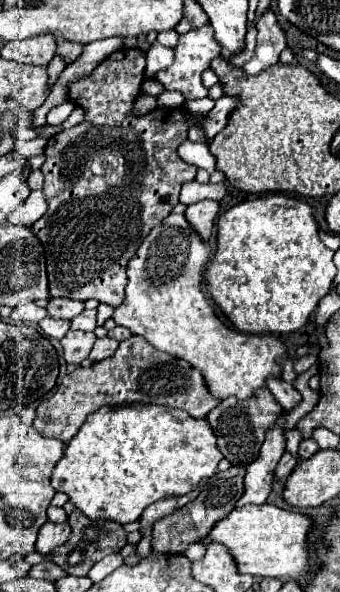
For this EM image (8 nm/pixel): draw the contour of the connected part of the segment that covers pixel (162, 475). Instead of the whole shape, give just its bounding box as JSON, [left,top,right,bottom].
[51,405,223,523]

